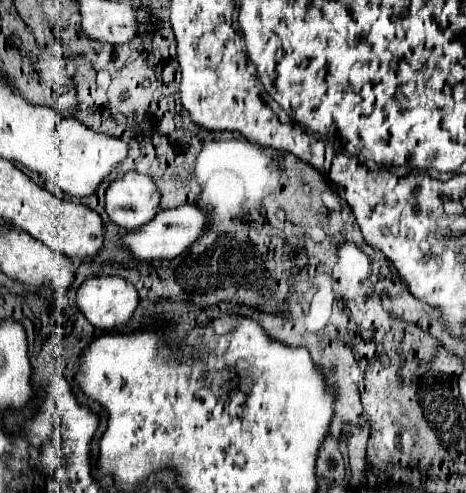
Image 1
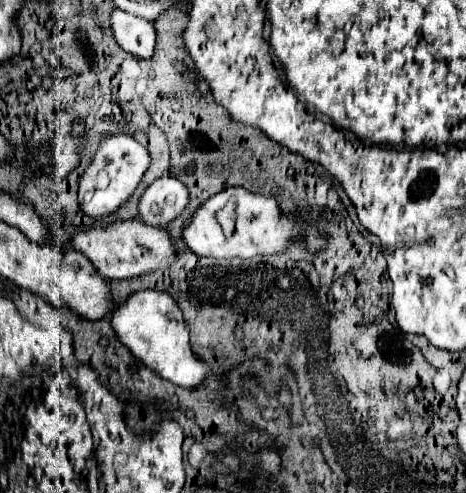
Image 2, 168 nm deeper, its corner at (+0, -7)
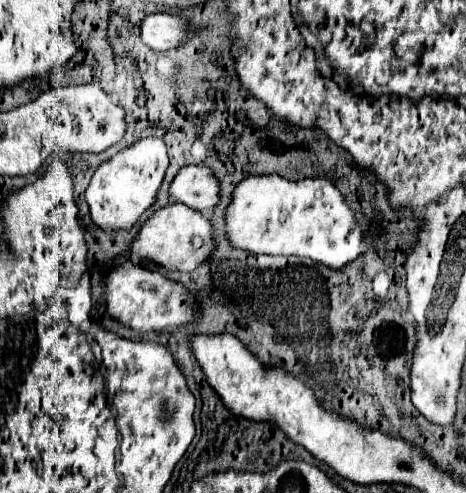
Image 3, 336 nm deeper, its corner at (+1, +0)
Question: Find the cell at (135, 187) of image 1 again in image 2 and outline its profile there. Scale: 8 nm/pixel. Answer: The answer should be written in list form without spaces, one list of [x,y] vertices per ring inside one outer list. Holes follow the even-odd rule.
[[[163,176],[155,180],[151,186],[147,186],[145,194],[141,196],[139,202],[139,218],[149,224],[169,224],[189,204],[189,188],[173,178],[173,176]]]

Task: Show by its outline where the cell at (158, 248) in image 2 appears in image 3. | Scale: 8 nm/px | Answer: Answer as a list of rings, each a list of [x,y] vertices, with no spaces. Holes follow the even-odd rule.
[[[170,203],[168,207],[152,213],[140,227],[134,241],[128,245],[126,255],[138,259],[140,263],[156,263],[168,271],[192,271],[200,265],[210,251],[214,249],[210,223],[198,211],[188,209],[186,205]]]

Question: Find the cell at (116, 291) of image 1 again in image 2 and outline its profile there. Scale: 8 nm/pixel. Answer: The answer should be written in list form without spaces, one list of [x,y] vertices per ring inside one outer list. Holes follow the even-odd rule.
[[[141,290],[133,294],[129,300],[119,304],[119,308],[115,308],[109,322],[133,356],[155,370],[161,378],[185,388],[197,388],[209,376],[205,360],[199,358],[189,344],[187,328],[177,302],[165,290]]]

